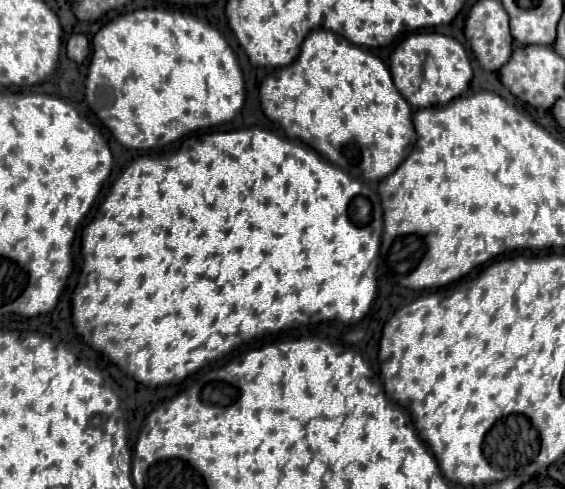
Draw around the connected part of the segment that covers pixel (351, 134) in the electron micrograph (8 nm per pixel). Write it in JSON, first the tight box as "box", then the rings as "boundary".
{"box":[259,29,417,181],"boundary":[[[315,29],[301,45],[301,53],[291,65],[274,70],[260,84],[259,97],[263,113],[279,123],[289,139],[301,141],[327,157],[339,169],[345,169],[357,181],[381,181],[409,155],[417,139],[411,107],[395,89],[389,67],[379,57],[327,29]]]}

